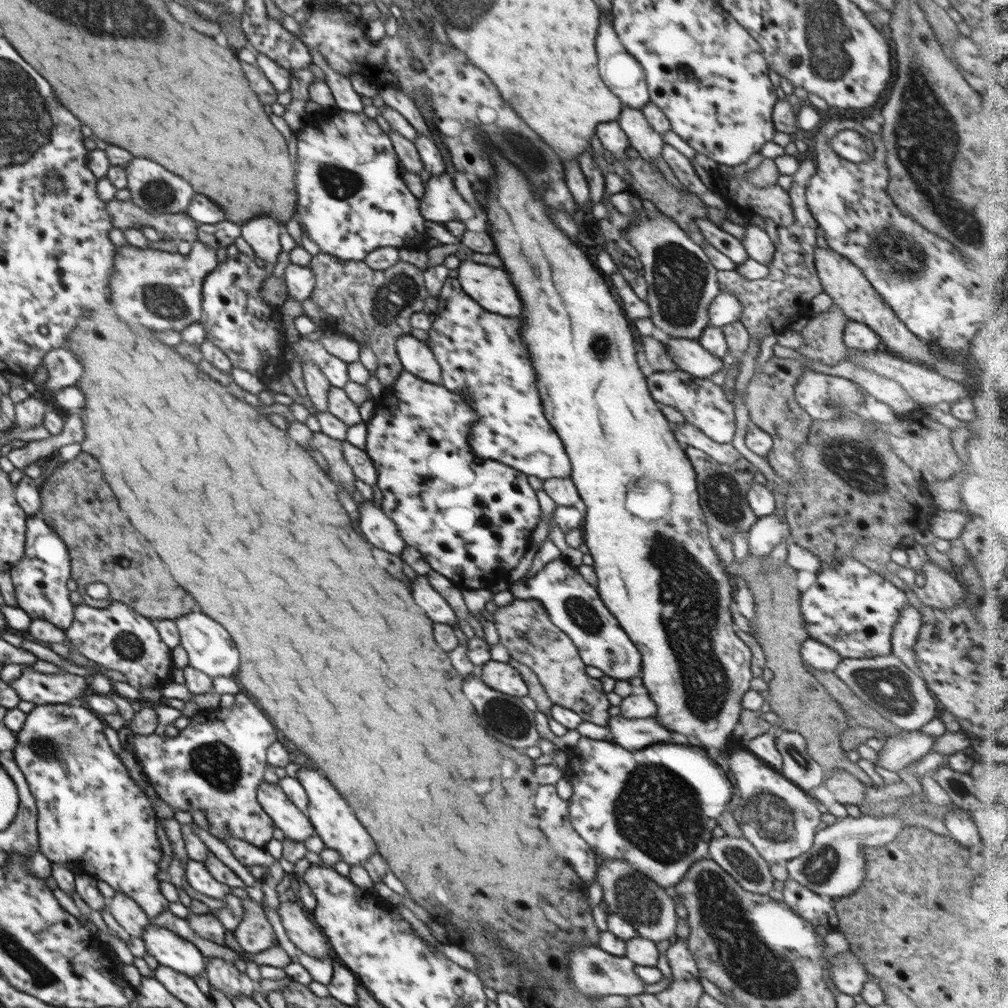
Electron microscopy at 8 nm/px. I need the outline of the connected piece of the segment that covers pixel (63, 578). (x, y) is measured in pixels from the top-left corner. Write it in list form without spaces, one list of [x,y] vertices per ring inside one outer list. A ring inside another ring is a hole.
[[[40,516],[27,517],[25,553],[22,560],[11,567],[10,574],[18,606],[25,610],[31,619],[47,620],[62,630],[66,630],[72,624],[75,605],[70,601],[70,590],[66,587],[66,582],[71,578],[71,556],[67,544]]]

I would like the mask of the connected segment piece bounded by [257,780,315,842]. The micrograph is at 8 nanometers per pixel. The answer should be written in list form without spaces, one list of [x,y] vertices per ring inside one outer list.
[[[262,780],[257,788],[257,802],[286,837],[304,842],[315,835],[310,819],[292,804],[279,783],[272,784]]]

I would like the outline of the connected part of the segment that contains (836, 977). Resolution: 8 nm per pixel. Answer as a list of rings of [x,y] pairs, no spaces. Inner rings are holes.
[[[850,950],[833,955],[830,976],[836,990],[850,996],[861,994],[864,983],[870,980],[864,965]]]

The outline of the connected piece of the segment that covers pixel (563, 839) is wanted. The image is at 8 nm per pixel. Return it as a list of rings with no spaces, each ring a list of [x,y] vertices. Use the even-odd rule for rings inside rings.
[[[546,784],[538,788],[538,794],[536,794],[536,812],[538,812],[538,816],[544,818],[544,822],[540,824],[542,832],[548,836],[550,844],[554,846],[554,850],[556,850],[560,856],[564,856],[564,858],[576,868],[578,876],[584,880],[583,883],[588,887],[596,881],[600,857],[593,852],[590,845],[574,830],[570,822],[568,804],[569,801],[562,800],[560,796],[558,796],[554,785]]]

